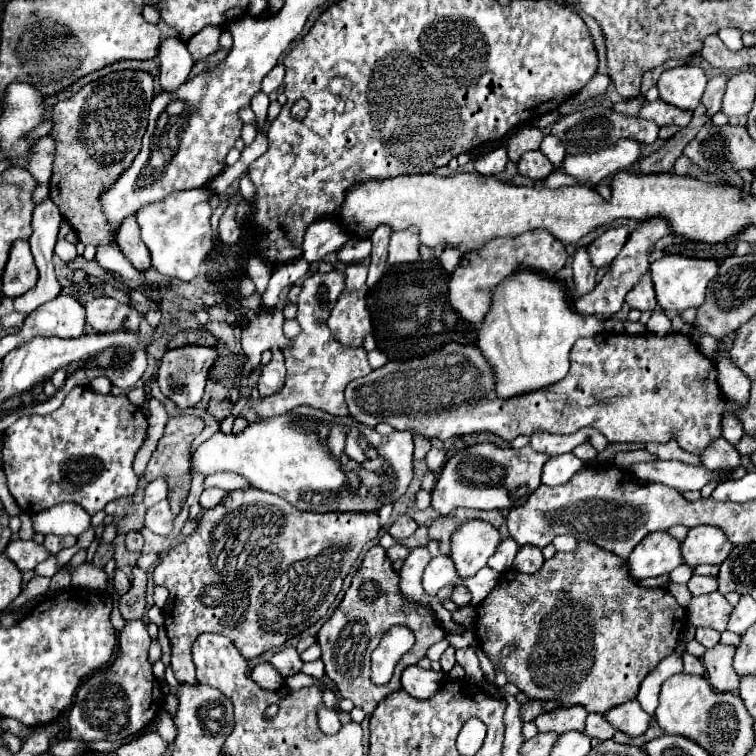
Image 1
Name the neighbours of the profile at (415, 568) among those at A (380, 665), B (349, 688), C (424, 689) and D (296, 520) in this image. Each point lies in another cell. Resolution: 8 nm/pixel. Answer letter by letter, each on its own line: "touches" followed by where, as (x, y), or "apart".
A: apart
B: touches (417, 603)
C: apart
D: apart

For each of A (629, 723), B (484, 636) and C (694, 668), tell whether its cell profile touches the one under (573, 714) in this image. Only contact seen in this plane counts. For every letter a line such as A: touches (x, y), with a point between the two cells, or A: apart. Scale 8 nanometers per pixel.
A: apart
B: touches (575, 705)
C: apart

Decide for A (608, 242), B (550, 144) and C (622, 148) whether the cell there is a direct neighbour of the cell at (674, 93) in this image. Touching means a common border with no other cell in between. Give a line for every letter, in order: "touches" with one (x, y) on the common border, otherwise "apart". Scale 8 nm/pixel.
A: apart
B: apart
C: apart

